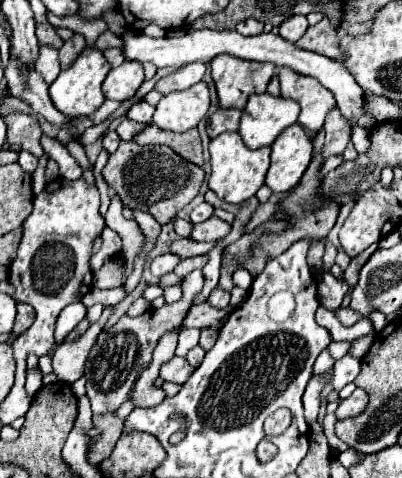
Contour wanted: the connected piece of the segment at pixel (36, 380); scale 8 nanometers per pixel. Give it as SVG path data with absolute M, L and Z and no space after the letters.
M40 366L28 370L28 378L26 378L26 390L30 396L34 396L34 392L42 386L42 372L40 372Z

